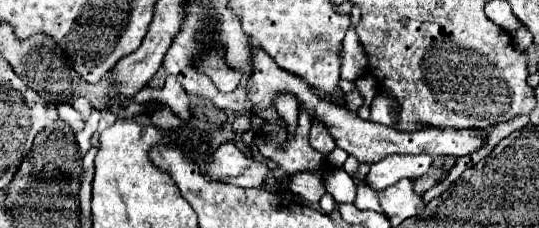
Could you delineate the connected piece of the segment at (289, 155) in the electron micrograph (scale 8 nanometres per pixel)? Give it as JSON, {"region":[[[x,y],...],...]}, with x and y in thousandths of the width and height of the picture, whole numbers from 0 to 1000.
{"region":[[[573,474],[555,482],[551,570],[540,614],[529,614],[525,632],[514,632],[499,605],[481,605],[477,640],[481,667],[510,711],[532,772],[555,763],[555,754],[584,754],[592,772],[607,772],[614,754],[614,728],[603,684],[584,667],[573,632],[573,561],[581,535],[581,491]]]}

